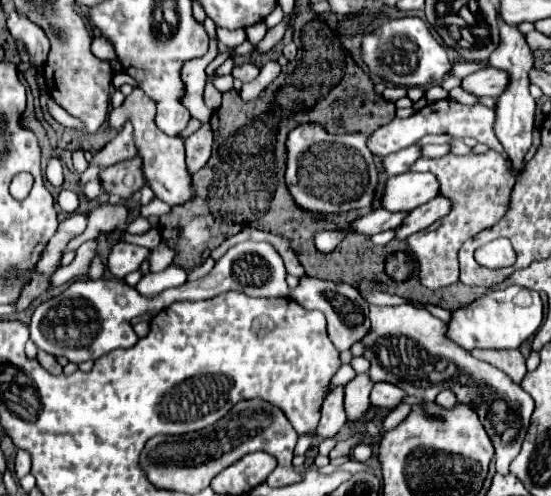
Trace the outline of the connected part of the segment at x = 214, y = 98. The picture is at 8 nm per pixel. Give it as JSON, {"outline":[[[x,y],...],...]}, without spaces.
{"outline":[[[207,82],[207,86],[205,86],[205,104],[211,110],[217,110],[217,106],[221,106],[221,92],[211,82]]]}

